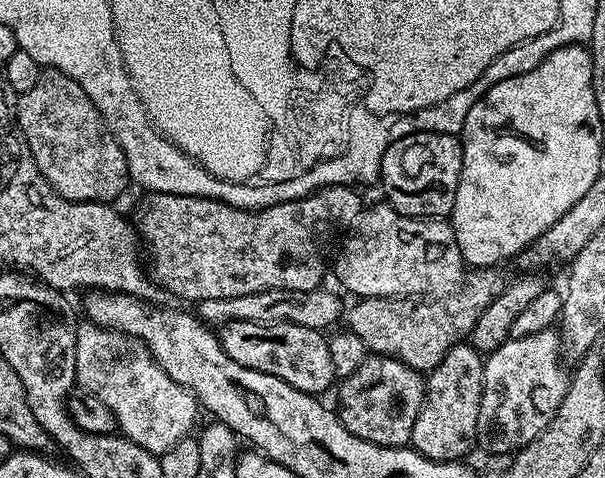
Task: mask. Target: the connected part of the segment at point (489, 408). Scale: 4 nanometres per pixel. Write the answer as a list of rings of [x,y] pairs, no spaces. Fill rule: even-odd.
[[[555,328],[538,331],[538,335],[511,338],[506,343],[502,343],[502,347],[487,354],[484,363],[482,403],[478,407],[476,445],[479,448],[484,448],[488,453],[512,455],[525,449],[543,429],[548,428],[562,399],[568,393],[570,377],[567,372],[564,374],[564,369],[560,366],[560,357],[562,358],[562,342]]]

